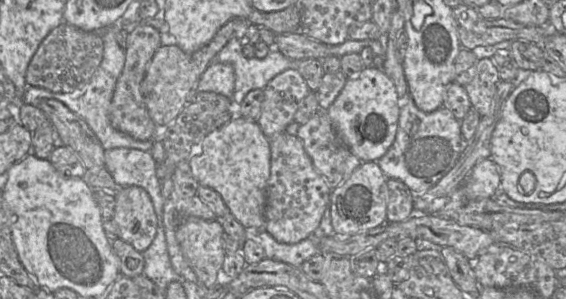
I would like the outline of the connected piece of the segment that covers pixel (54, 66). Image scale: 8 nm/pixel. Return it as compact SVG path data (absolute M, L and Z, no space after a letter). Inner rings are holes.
M62 22L40 43L27 67L27 85L45 88L55 93L72 93L83 88L91 79L103 57L103 39L100 32L79 29Z

